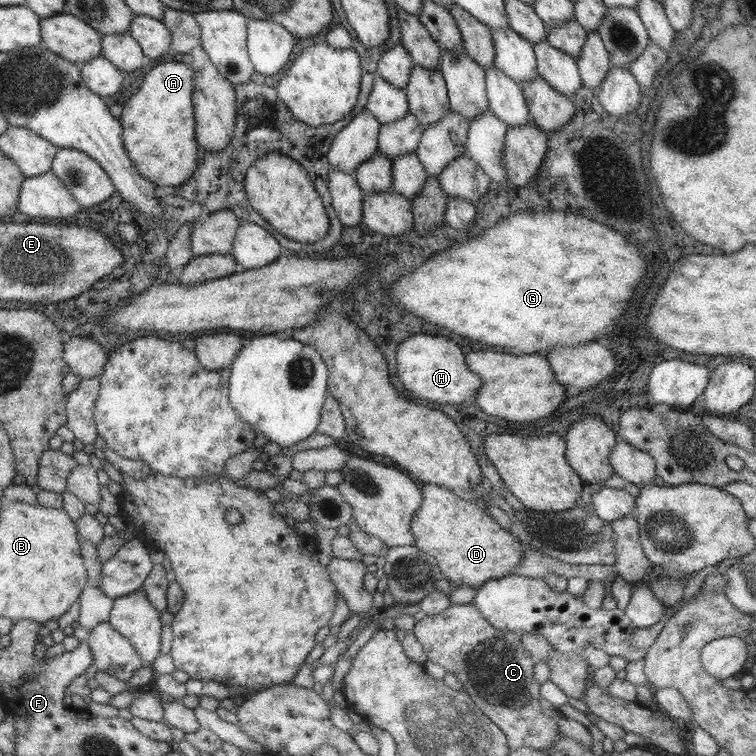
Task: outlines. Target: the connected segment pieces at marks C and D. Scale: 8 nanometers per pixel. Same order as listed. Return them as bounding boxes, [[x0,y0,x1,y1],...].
[[413,602,562,751],[410,483,524,588]]

